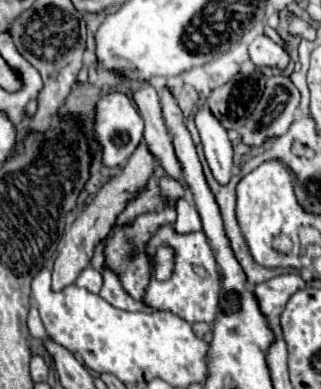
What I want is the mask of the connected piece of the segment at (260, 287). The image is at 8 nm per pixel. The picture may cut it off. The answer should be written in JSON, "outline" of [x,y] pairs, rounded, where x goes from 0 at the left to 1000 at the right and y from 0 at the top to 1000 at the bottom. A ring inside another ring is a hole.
{"outline":[[[882,704],[882,710],[857,710],[819,730],[801,730],[788,740],[788,761],[801,766],[813,807],[832,823],[857,823],[882,802],[900,766],[925,746],[944,746],[944,740],[950,740],[950,725],[925,704]]]}

